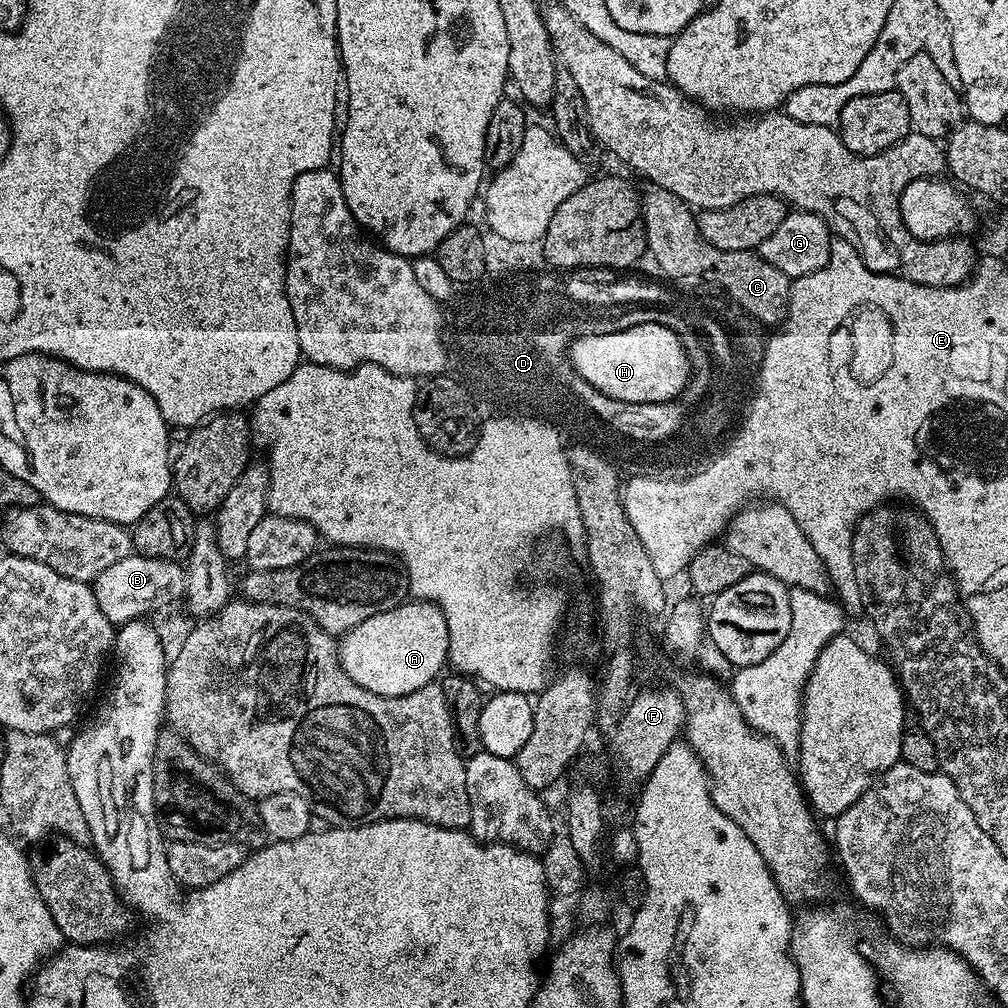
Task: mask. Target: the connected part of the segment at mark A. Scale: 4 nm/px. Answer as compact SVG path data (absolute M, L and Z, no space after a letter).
M413 599L382 614L374 614L366 622L358 622L354 630L339 637L338 647L342 670L358 686L383 696L405 696L433 683L445 671L443 668L448 664L446 618L438 605Z

